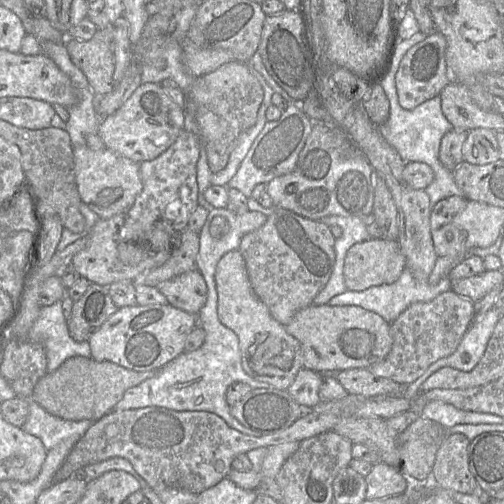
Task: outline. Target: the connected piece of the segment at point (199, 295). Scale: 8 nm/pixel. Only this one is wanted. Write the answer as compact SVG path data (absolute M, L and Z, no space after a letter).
M198 270L164 281L156 288L167 298L170 305L196 316L207 299L207 285Z

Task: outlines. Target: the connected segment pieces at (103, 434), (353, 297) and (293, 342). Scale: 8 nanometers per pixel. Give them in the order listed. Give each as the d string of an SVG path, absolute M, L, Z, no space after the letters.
M145 407L122 411L111 411L101 419L95 421L87 432L75 443L54 477L54 482L74 477L74 472L87 465L98 463L113 457L129 460L136 472L143 477L152 489L166 487L185 490L200 494L204 490L215 486L227 477L232 469L233 459L242 453L259 447L271 447L285 442L302 441L304 439L331 431L343 419L341 415L304 413L289 427L272 434L251 436L243 434L230 427L220 416L207 411L175 411L162 407Z
M405 268L398 280L392 284L372 286L363 291L348 290L334 296L327 304L330 306L360 306L380 315L385 321L391 324L411 304L415 302L429 302L439 294L451 290L451 286L452 281L448 277L442 278L436 285L430 285L429 282L419 282L413 277L410 270Z
M238 250L227 252L215 270L217 315L220 322L239 338L243 370L255 380L287 390L298 371L304 367L299 341L270 314L267 306L255 295L247 273L246 263Z

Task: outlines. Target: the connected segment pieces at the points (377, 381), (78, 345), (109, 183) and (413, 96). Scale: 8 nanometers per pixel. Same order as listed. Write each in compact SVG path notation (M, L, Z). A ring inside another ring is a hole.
M351 368L340 371L336 379L349 394L365 398L378 395L402 395L403 385L391 379L379 377L369 368Z
M61 300L40 308L39 316L29 330L27 340L39 343L44 347L47 373L56 371L71 357L91 357L89 342L76 342L69 335Z
M87 145L73 147L75 179L80 199L101 219L128 211L142 190L140 163L107 148L92 150Z
M433 31L423 41L406 52L396 74L398 101L403 109L414 109L423 102L439 95L450 82L456 82L451 77L446 63L446 47L445 36L439 31Z

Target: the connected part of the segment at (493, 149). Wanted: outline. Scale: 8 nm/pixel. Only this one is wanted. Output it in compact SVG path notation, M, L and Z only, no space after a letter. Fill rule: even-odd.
M487 128L468 131L462 146L463 160L472 165L486 165L499 160L499 145L495 132Z

